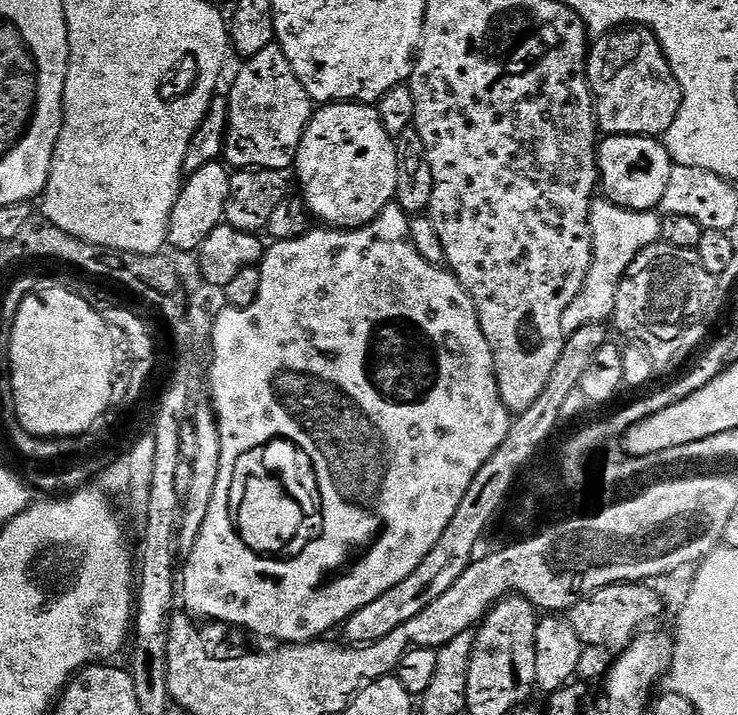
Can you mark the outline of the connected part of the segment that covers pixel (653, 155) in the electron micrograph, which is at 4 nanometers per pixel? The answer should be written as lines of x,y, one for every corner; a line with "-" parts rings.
605,135
598,144
598,163
603,195
618,207
632,212
650,212
658,208
673,167
667,148
651,136

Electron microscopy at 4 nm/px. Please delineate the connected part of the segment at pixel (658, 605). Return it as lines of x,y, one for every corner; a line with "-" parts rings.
643,583
615,584
602,590
594,590
581,598
573,608
569,608
566,619
574,628
574,634
589,649
605,648
611,654
619,654
632,645
635,636
649,627
651,620
656,620
660,612
665,611
663,602
657,594
645,588

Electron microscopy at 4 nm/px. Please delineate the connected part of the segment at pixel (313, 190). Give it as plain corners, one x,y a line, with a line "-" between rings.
333,102
325,104
313,111
312,120
306,126
300,148
296,151
295,172
297,178
300,179
301,189
299,188
299,191
302,193
304,201
308,204
308,210
321,225
341,230
355,230
366,226
374,218
378,218
378,214
382,214
384,207
387,204
393,203
396,199
396,191
398,190
398,154
396,153
396,141
393,136
386,134
386,130
380,121
379,111
375,107
359,102

